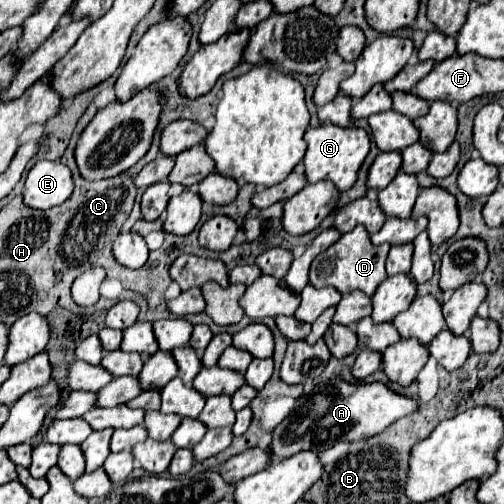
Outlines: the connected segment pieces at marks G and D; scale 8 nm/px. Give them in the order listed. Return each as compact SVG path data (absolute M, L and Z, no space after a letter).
M321 125L315 129L307 129L305 133L307 153L303 157L305 177L309 183L317 183L321 179L329 179L343 193L353 187L357 181L357 171L369 153L369 135L357 127L337 127L337 125Z
M357 225L353 231L341 235L337 243L333 243L329 249L325 249L313 259L309 271L309 285L313 285L315 289L335 287L341 295L351 293L355 289L371 295L375 293L379 283L387 279L387 271L385 271L387 253L389 253L389 245L379 245L379 247L371 245L369 233L363 229L363 225Z

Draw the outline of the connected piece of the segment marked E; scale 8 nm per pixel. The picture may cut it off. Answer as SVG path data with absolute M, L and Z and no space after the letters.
M37 161L27 173L23 203L47 211L61 205L73 193L71 171L61 161Z

